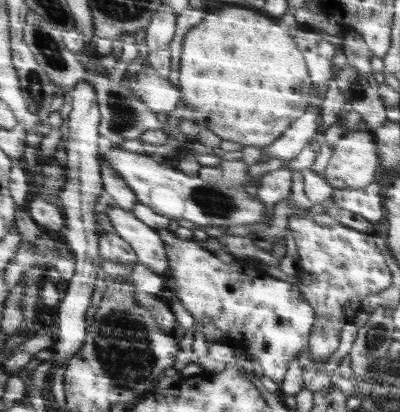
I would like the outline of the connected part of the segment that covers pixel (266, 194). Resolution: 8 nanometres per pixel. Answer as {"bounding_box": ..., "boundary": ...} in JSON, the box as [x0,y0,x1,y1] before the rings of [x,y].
{"bounding_box":[257,168,292,212],"boundary":[[[280,168],[263,174],[261,185],[257,188],[257,197],[272,212],[274,204],[288,197],[292,186],[292,172],[287,168]]]}

